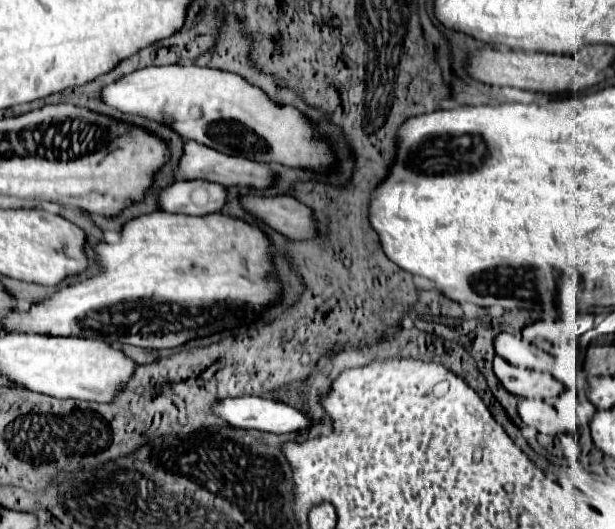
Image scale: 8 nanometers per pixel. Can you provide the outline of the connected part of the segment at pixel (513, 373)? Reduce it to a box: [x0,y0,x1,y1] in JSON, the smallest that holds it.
[493,357,563,399]

